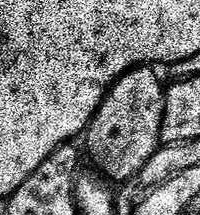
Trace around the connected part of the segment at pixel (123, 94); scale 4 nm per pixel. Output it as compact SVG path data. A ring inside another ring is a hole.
M138 66L126 72L111 85L86 129L84 142L88 149L87 156L90 155L107 180L124 183L134 178L161 144L166 89L157 73L151 66Z

